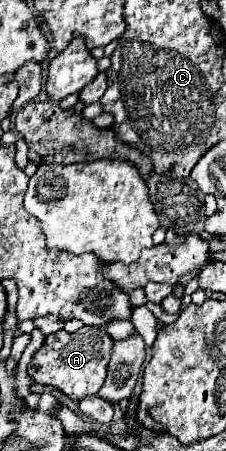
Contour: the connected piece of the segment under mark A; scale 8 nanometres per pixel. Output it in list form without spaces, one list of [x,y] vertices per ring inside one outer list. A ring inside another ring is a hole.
[[[82,327],[76,333],[66,333],[64,329],[60,329],[58,333],[46,337],[40,351],[32,357],[28,373],[36,383],[56,387],[78,403],[86,397],[96,395],[102,387],[106,379],[106,367],[112,353],[112,345],[114,341],[104,327]]]

